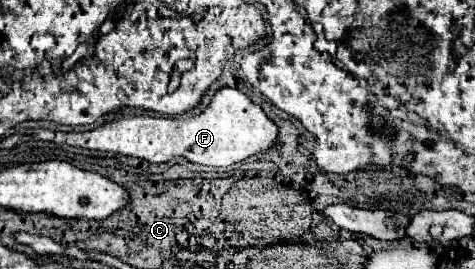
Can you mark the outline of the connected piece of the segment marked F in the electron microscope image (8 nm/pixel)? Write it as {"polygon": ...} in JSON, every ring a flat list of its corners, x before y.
{"polygon":[[221,87,215,91,207,109,191,117,151,117,125,115,103,123,91,131,59,133,61,143,85,147,93,151,111,151,139,157,151,163,163,163,171,157,185,157,193,163,211,167,229,167,259,151,267,151,277,141,277,125,239,89]]}

